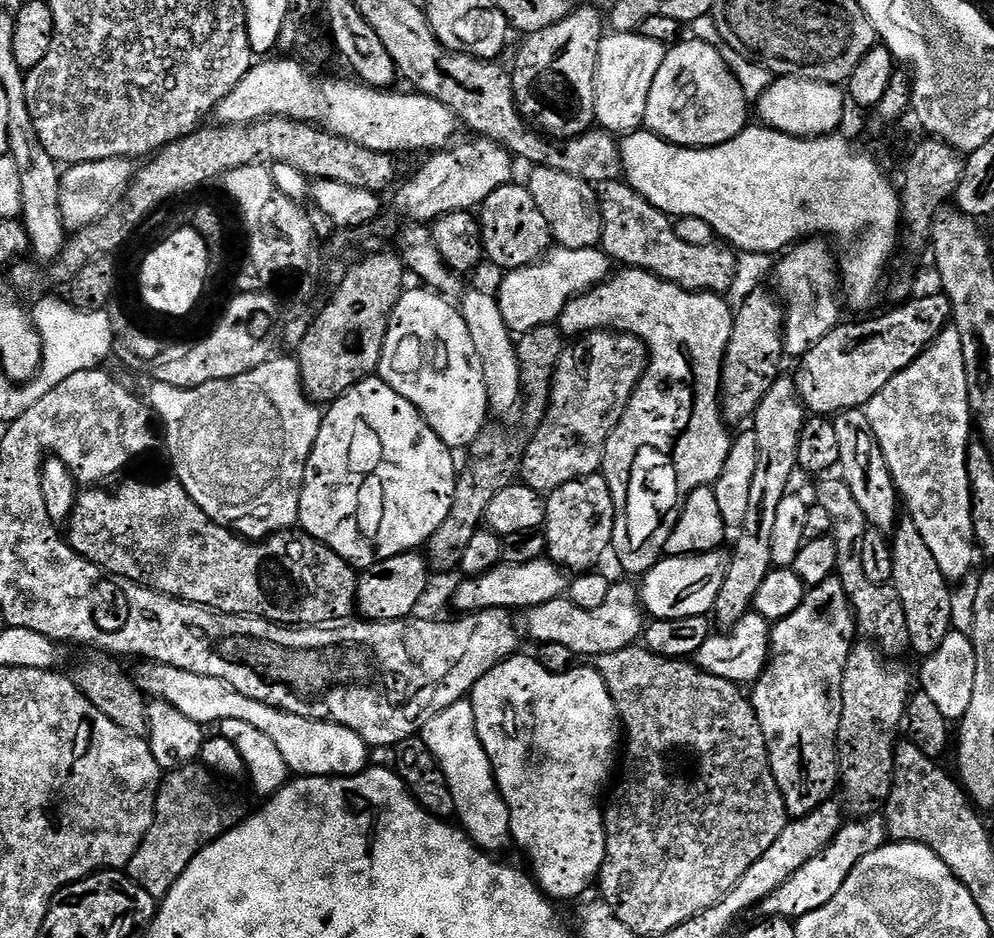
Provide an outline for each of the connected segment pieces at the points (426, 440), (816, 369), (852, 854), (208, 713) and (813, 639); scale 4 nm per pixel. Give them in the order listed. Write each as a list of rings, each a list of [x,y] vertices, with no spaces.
[[[379,378],[364,379],[360,383],[353,384],[344,395],[330,404],[327,411],[323,413],[320,433],[316,435],[316,442],[312,445],[312,453],[308,455],[311,479],[307,481],[306,488],[307,491],[313,492],[313,496],[309,500],[307,497],[300,501],[299,527],[309,536],[315,536],[321,544],[327,544],[329,548],[333,548],[343,560],[361,569],[371,568],[373,564],[388,560],[391,556],[426,545],[435,531],[442,526],[442,522],[445,522],[446,516],[450,514],[458,475],[458,460],[456,464],[455,458],[452,457],[453,449],[444,443],[444,439],[428,425],[424,415],[410,401],[402,398],[402,394],[395,392],[385,380]]]
[[[943,294],[921,296],[893,307],[893,312],[885,316],[876,316],[873,320],[860,320],[857,324],[840,324],[833,327],[812,349],[799,357],[800,369],[794,373],[796,394],[800,397],[805,409],[815,414],[819,408],[829,408],[833,414],[848,411],[850,408],[863,409],[866,404],[895,375],[906,370],[912,362],[922,355],[932,344],[941,339],[944,327],[953,319],[952,306]]]
[[[883,815],[868,816],[865,820],[854,821],[853,824],[852,821],[845,823],[836,837],[814,858],[810,858],[810,862],[806,862],[802,870],[790,874],[790,878],[786,878],[786,882],[782,882],[782,886],[778,886],[774,894],[770,894],[758,905],[758,912],[764,918],[783,918],[788,922],[795,922],[826,906],[826,902],[830,902],[830,898],[834,898],[834,894],[842,890],[842,882],[846,882],[850,870],[854,870],[854,866],[858,866],[858,862],[862,862],[866,854],[880,852],[888,839]]]
[[[140,662],[134,675],[134,683],[145,697],[153,696],[156,700],[165,700],[176,712],[181,712],[184,720],[193,720],[201,726],[219,725],[221,720],[238,720],[250,722],[258,730],[262,730],[278,746],[282,758],[288,763],[288,769],[296,776],[357,776],[369,767],[368,752],[370,746],[354,730],[346,726],[338,726],[334,722],[325,720],[311,720],[295,716],[289,712],[282,712],[279,708],[272,708],[268,704],[258,702],[254,698],[246,698],[246,694],[238,694],[226,682],[218,678],[206,678],[202,674],[190,674],[190,670],[178,670],[178,666],[157,664],[155,662]]]
[[[834,574],[826,582],[809,587],[807,591],[805,591],[804,601],[800,603],[798,610],[794,610],[794,614],[790,614],[784,620],[775,621],[774,627],[771,629],[772,646],[768,666],[765,668],[764,673],[760,675],[760,679],[751,685],[750,699],[752,708],[756,712],[756,721],[760,723],[764,740],[768,743],[770,776],[780,788],[780,799],[783,800],[785,809],[787,809],[793,817],[805,816],[808,812],[814,811],[819,804],[825,804],[826,801],[833,799],[834,793],[832,793],[832,791],[834,791],[835,788],[837,791],[838,753],[836,750],[836,735],[838,734],[838,726],[842,718],[842,682],[844,681],[844,671],[846,670],[848,655],[850,655],[854,647],[854,633],[856,631],[857,625],[854,619],[852,605],[840,582],[839,575]]]

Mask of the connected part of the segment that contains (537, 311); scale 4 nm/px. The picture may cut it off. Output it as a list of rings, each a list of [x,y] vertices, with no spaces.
[[[556,246],[534,264],[513,267],[503,273],[498,299],[509,332],[523,334],[543,324],[556,324],[569,300],[603,284],[614,264],[607,252],[593,246]]]

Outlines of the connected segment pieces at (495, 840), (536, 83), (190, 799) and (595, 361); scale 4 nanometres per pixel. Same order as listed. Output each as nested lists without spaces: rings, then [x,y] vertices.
[[[467,699],[440,709],[422,728],[424,744],[444,771],[450,794],[454,794],[454,816],[460,819],[459,827],[477,849],[497,854],[510,844],[512,823],[504,795],[496,786],[496,775],[492,773],[492,763],[482,746],[480,734],[476,715]]]
[[[577,7],[566,18],[562,18],[562,22],[554,22],[554,26],[546,26],[546,30],[538,30],[531,33],[527,37],[528,40],[516,52],[516,61],[510,67],[510,79],[512,81],[512,93],[516,99],[516,106],[520,110],[520,115],[525,120],[531,122],[543,135],[551,138],[553,141],[572,140],[576,136],[580,136],[589,131],[596,124],[596,59],[598,58],[598,50],[600,42],[606,32],[606,24],[600,21],[600,12],[596,8],[580,8]]]
[[[200,762],[171,769],[161,779],[154,813],[156,821],[147,829],[142,851],[134,864],[134,868],[140,871],[139,883],[149,892],[159,894],[164,884],[165,888],[175,884],[178,870],[183,869],[187,861],[245,819],[246,812],[219,783],[223,784],[212,769]]]
[[[615,330],[590,332],[583,338],[569,343],[560,361],[556,364],[556,372],[552,375],[552,390],[548,398],[548,413],[541,426],[533,434],[532,441],[524,450],[519,479],[527,488],[541,494],[551,494],[564,484],[579,481],[592,467],[602,460],[604,443],[608,441],[608,433],[621,419],[621,413],[633,396],[641,373],[648,365],[648,347],[638,337]]]

